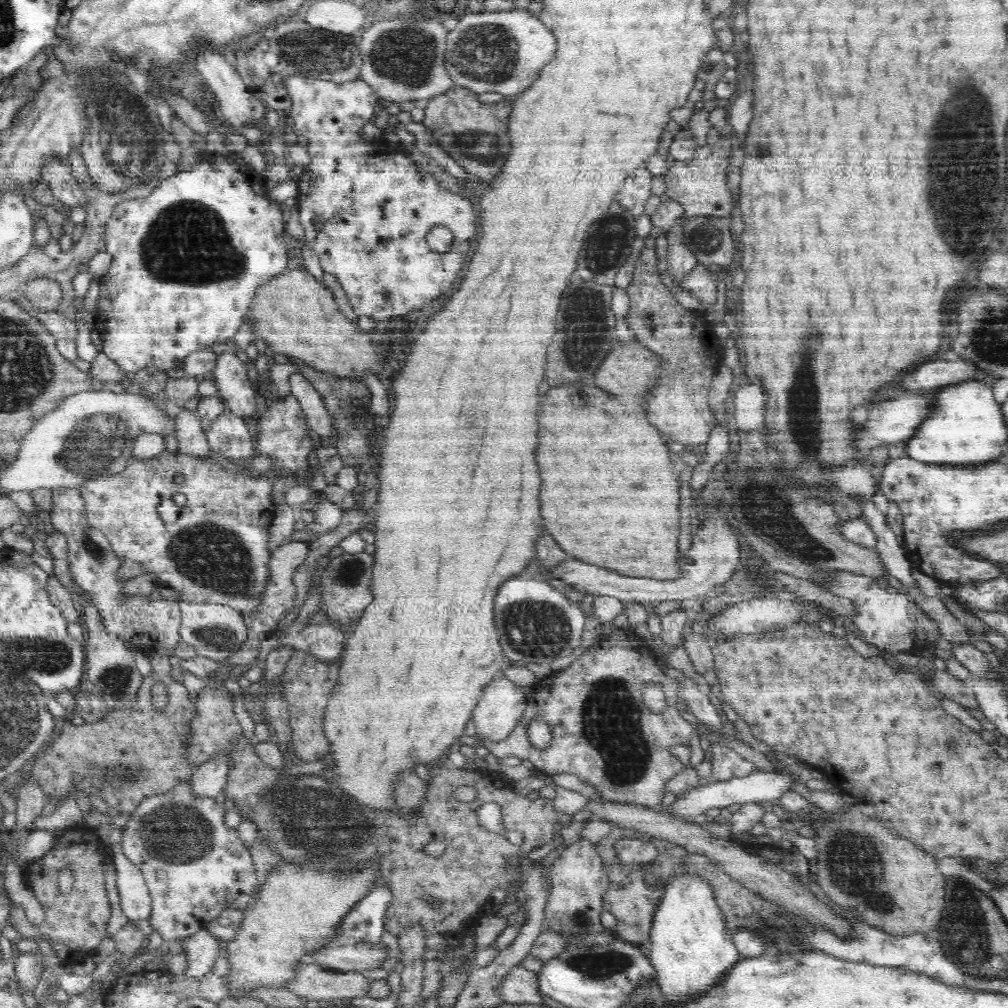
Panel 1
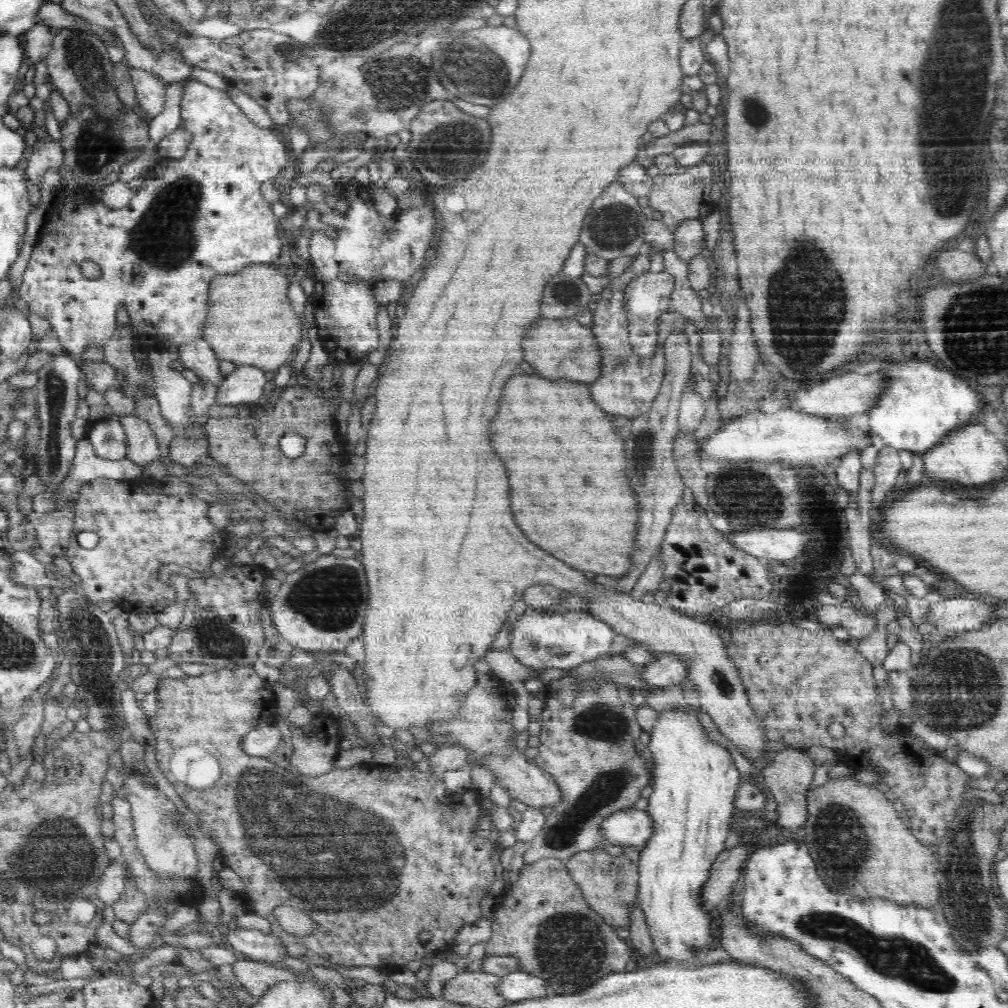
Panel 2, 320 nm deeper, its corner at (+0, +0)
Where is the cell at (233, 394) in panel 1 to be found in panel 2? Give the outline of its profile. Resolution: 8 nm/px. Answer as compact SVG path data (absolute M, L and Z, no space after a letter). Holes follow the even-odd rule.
M196 340L179 346L180 362L184 368L192 370L202 383L210 382L214 386L222 384L220 360L206 341Z

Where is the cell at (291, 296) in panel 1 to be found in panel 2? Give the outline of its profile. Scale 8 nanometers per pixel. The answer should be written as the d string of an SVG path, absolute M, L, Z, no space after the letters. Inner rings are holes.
M248 265L246 268L239 270L238 273L234 274L221 274L218 277L214 277L208 287L208 318L204 322L204 328L202 328L202 337L208 345L212 348L212 351L216 353L216 357L220 361L230 361L234 365L248 365L257 366L264 371L277 370L282 365L286 365L290 362L291 357L296 355L295 347L300 344L300 342L306 337L306 331L303 329L303 325L300 322L298 316L291 310L290 301L288 300L288 286L291 283L286 277L286 272L284 272L278 265Z

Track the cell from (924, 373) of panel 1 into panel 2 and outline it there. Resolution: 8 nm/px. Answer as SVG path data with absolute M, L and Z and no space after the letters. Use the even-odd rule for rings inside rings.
M850 372L850 374L844 374L844 376L828 378L824 382L816 382L814 386L810 382L810 386L798 388L796 392L788 394L788 408L804 414L813 414L814 416L836 420L847 418L853 414L866 413L868 409L871 409L878 402L885 389L884 382L888 382L880 374L882 373L874 372L868 374L868 376L862 376L862 374Z

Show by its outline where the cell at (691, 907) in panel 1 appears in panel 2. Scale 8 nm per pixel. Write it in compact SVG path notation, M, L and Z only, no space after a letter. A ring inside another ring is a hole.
M678 708L659 712L649 733L650 741L646 744L654 765L651 771L652 794L648 796L645 810L654 819L654 832L642 846L636 863L639 875L637 900L644 911L658 960L686 960L694 956L704 960L710 947L718 946L718 939L711 932L710 912L701 905L700 893L712 864L725 850L724 841L737 814L734 805L736 790L744 776L738 772L730 751L710 739L698 716L698 712Z

